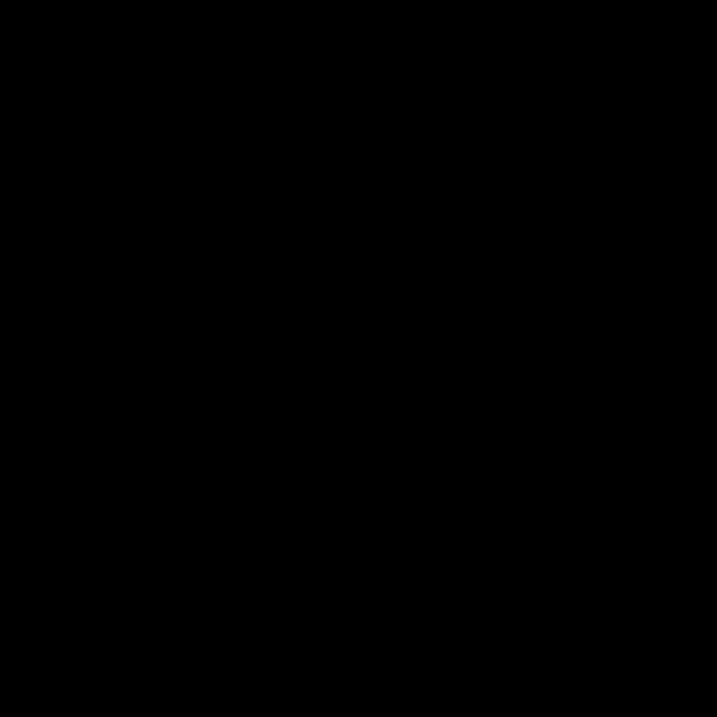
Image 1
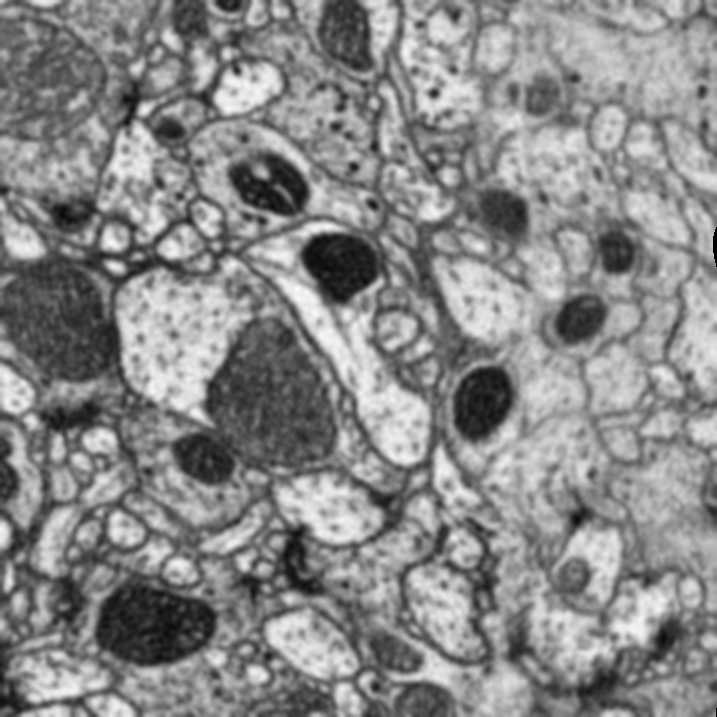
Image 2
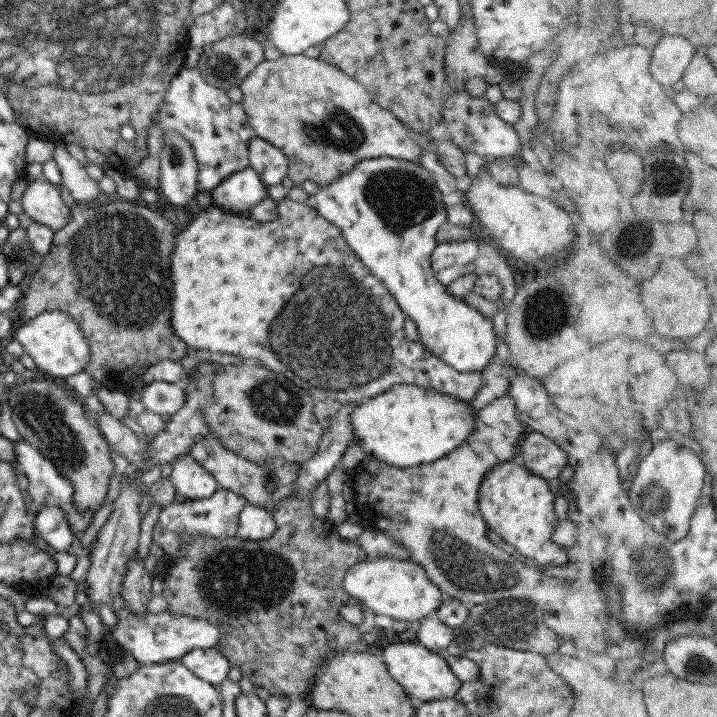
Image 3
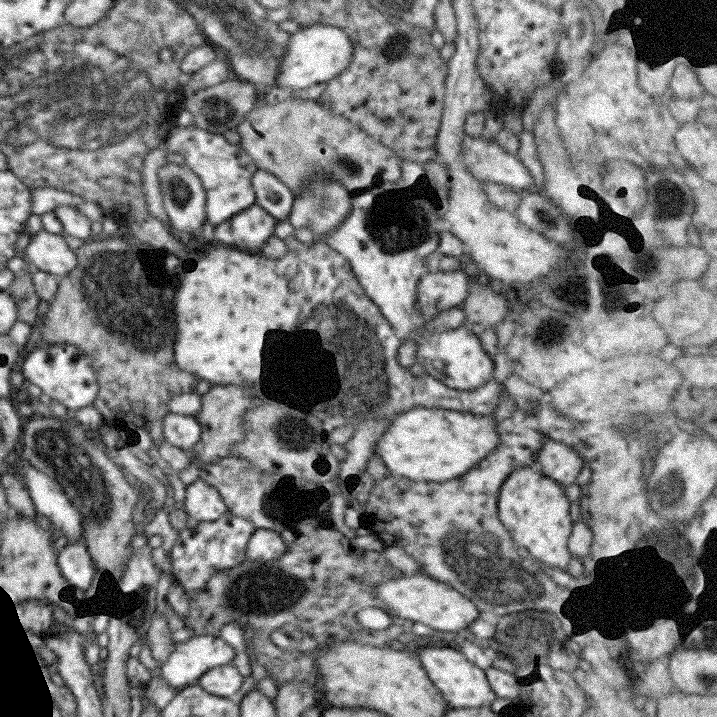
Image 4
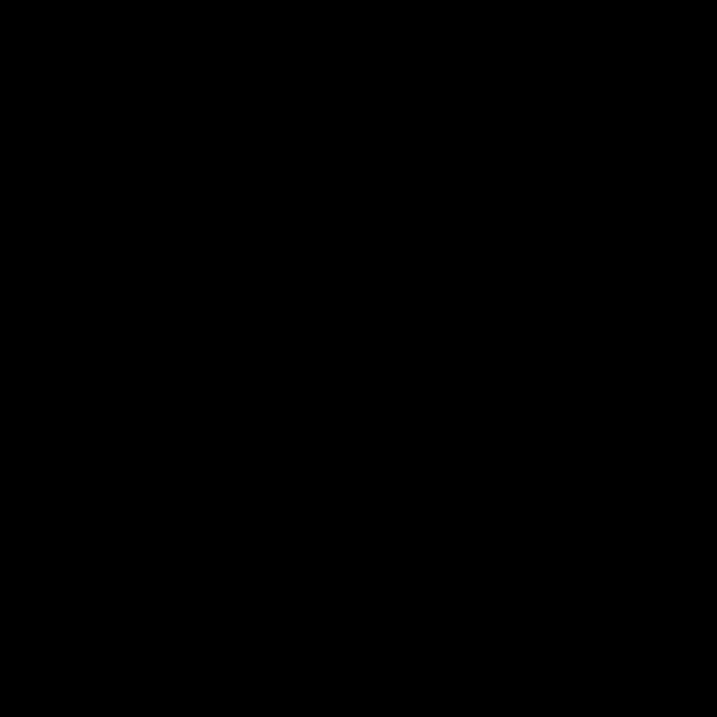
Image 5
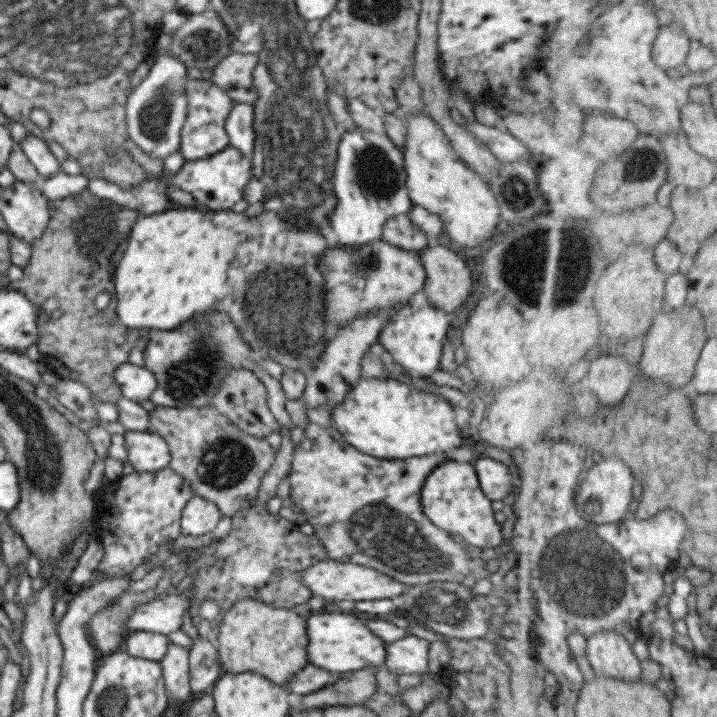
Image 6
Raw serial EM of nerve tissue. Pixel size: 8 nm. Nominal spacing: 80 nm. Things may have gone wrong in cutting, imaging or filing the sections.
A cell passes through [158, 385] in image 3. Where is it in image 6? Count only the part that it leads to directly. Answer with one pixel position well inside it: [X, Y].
[136, 383]

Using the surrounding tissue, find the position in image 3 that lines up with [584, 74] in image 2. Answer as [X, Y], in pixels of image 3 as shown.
[648, 6]

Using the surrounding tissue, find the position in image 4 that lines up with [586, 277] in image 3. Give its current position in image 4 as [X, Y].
[596, 300]

